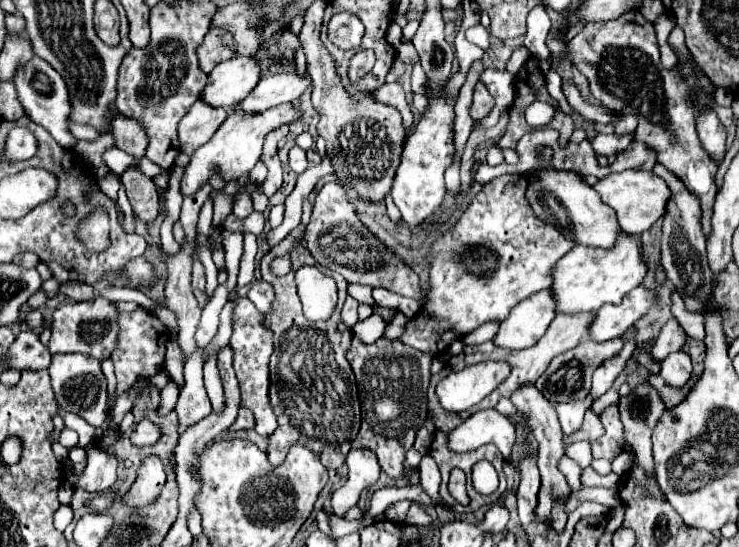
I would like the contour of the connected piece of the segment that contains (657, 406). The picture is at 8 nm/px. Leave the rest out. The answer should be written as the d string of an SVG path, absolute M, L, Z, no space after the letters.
M640 383L632 389L630 395L620 397L618 403L620 421L624 425L624 439L640 455L638 465L644 467L646 473L654 475L654 461L652 461L652 429L656 421L660 421L666 405L660 393L648 383Z

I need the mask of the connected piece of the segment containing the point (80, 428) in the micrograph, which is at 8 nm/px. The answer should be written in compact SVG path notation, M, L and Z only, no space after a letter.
M64 413L64 423L78 433L78 437L80 437L78 445L80 447L86 447L88 443L94 443L94 427L88 425L82 417L76 417L74 413Z

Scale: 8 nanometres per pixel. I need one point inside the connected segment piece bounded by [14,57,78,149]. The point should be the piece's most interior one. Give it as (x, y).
(41, 90)

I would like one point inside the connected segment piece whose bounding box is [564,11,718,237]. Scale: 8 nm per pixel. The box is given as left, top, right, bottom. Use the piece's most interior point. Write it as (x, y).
(621, 59)

